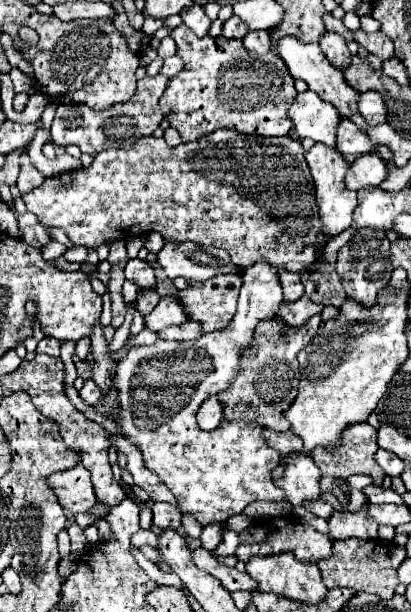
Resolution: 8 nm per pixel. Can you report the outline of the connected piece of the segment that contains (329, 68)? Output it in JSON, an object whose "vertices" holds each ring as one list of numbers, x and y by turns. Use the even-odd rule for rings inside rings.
{"vertices":[[287,35,287,37,281,37,281,39,279,39,277,47,279,47,279,55,281,55,283,61,287,63,289,73,291,73,295,79,303,79,303,81,309,85,309,89,313,89,321,99,325,99,325,101,329,101,331,105,335,105,337,111,339,111,343,117,351,119,361,131,365,131,367,123,361,121,361,115,357,113,357,97,359,97,359,93,345,83,343,73,341,73,339,69,333,69,333,65,327,61,325,53,321,53,321,49,319,49,317,43,303,43,303,41,299,41,297,37,289,37,289,35]]}

